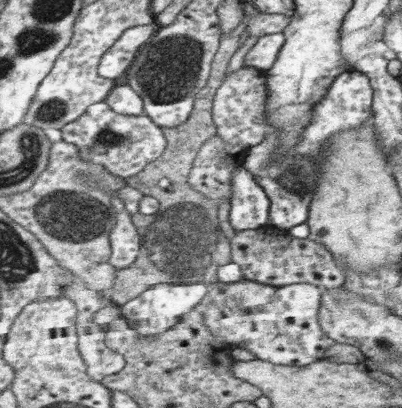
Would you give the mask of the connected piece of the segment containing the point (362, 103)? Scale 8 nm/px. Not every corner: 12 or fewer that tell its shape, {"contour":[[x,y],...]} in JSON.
{"contour":[[341,74],[293,148],[273,128],[243,168],[265,190],[269,224],[307,222],[329,140],[363,130],[373,88]]}

